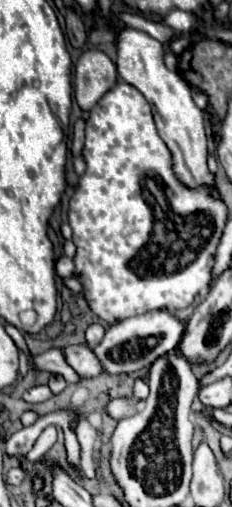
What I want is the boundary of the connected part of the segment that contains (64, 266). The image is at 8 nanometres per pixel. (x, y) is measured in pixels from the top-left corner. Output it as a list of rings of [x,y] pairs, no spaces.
[[[60,256],[58,258],[58,276],[74,276],[72,274],[74,272],[74,262],[72,262],[72,258],[68,258],[68,256]]]

